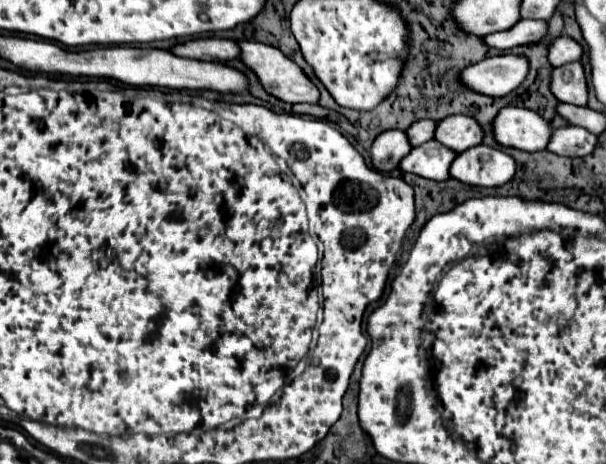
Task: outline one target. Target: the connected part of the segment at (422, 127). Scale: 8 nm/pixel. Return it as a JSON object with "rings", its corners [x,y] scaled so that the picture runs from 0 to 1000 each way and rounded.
{"rings":[[[688,259],[688,263],[682,263],[668,280],[668,289],[675,297],[675,310],[678,315],[691,315],[691,310],[711,302],[715,297],[715,276],[718,276],[718,263],[715,259]]]}

